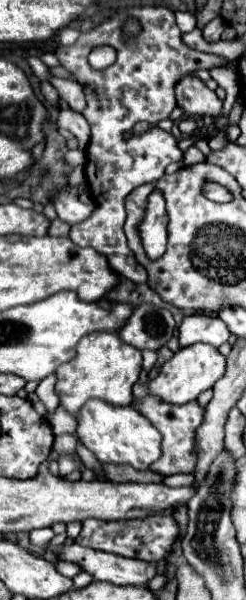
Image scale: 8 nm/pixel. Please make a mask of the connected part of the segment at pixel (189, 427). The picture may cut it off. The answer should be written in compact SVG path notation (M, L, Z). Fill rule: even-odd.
M146 397L142 401L134 399L134 409L138 409L150 423L162 433L162 459L154 463L152 471L172 475L172 473L194 473L196 463L198 463L198 447L196 447L196 429L202 425L204 419L204 407L200 407L198 401L190 401L186 405L172 405L172 403L162 403L158 397Z

